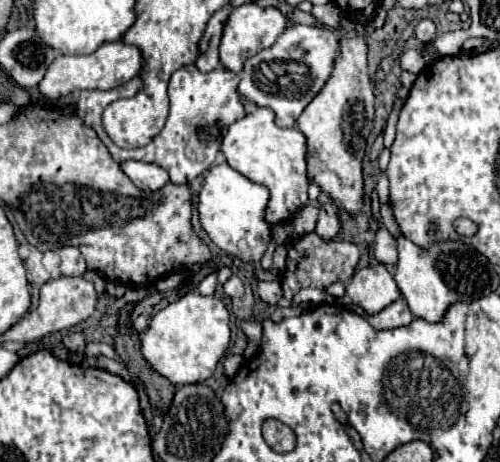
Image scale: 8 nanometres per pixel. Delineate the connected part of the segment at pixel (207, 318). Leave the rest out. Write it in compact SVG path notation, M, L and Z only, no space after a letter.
M196 291L186 293L176 303L158 311L150 321L148 329L140 337L142 355L150 367L166 377L172 385L202 383L216 371L218 361L230 343L230 315L224 303L216 297L204 297Z

